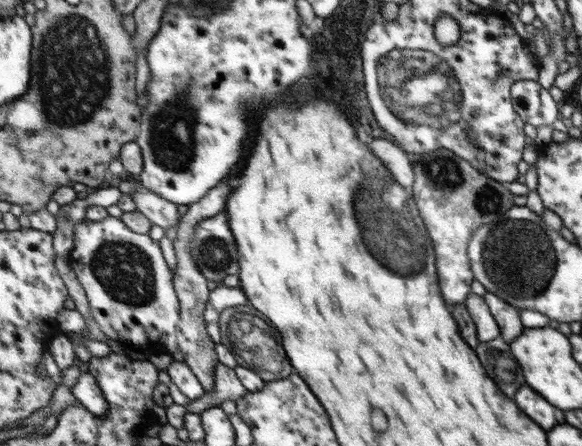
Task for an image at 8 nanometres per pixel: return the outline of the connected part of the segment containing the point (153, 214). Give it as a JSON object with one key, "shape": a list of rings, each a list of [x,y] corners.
{"shape":[[[139,186],[132,195],[136,210],[144,215],[151,224],[158,225],[163,229],[173,227],[179,222],[177,214],[177,204],[163,199],[156,192],[149,191],[148,188]]]}

